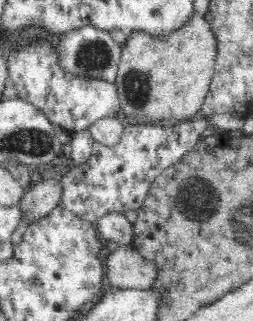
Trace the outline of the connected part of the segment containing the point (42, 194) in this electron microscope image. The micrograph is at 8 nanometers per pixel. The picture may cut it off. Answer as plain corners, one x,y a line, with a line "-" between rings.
54,178
32,185
20,200
24,219
34,223
39,218
48,216
56,206
62,203
62,194
64,194
64,187
61,181

